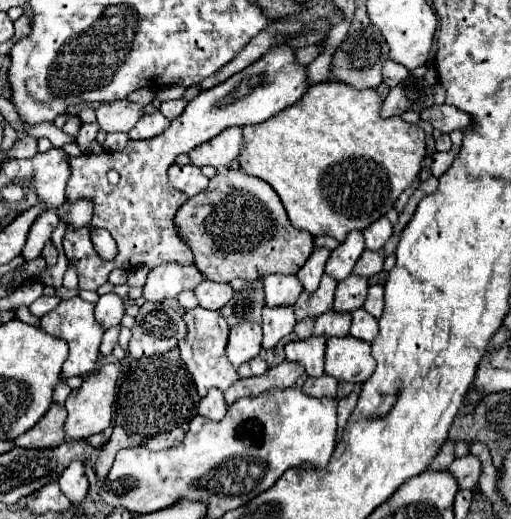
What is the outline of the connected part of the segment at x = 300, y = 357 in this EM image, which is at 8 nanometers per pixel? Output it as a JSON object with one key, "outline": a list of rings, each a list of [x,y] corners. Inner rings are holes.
{"outline":[[[310,336],[306,342],[290,342],[284,348],[286,360],[302,364],[310,378],[320,378],[324,374],[324,350],[326,340],[314,336]]]}

